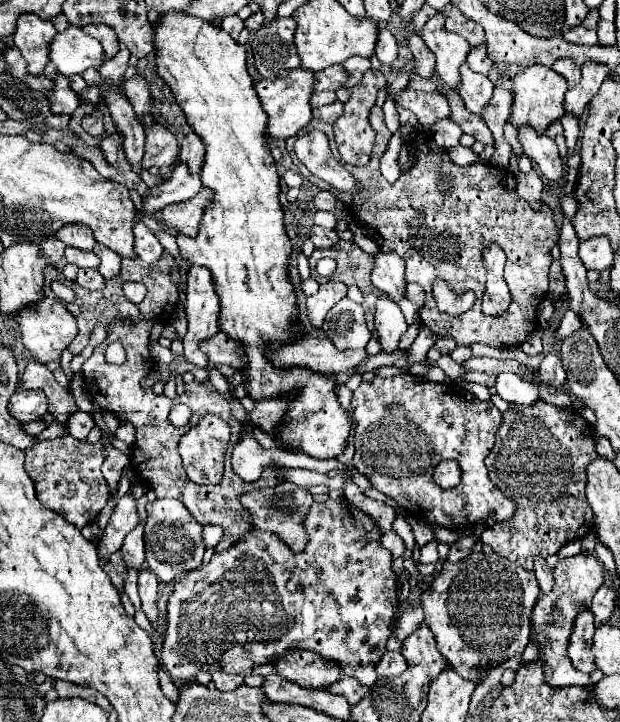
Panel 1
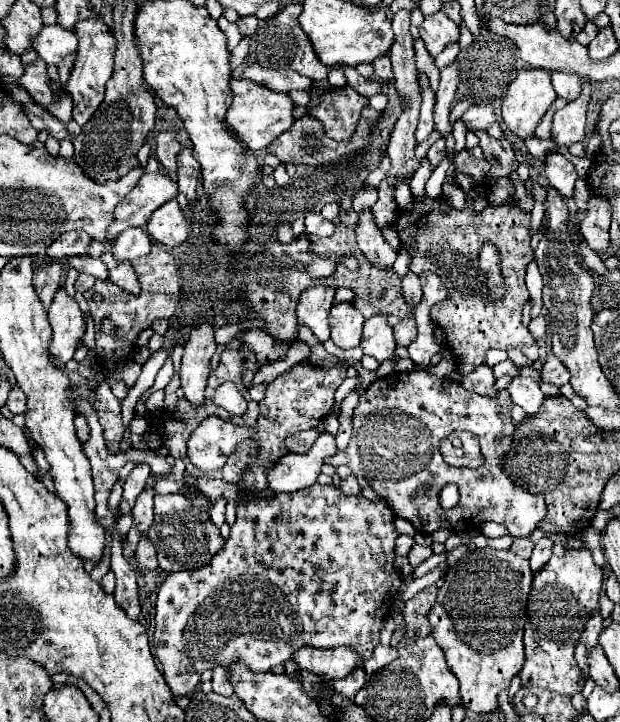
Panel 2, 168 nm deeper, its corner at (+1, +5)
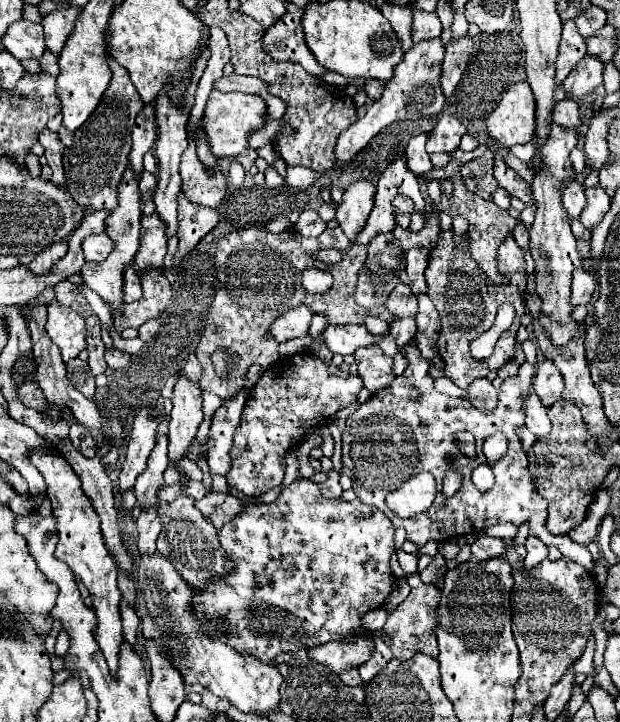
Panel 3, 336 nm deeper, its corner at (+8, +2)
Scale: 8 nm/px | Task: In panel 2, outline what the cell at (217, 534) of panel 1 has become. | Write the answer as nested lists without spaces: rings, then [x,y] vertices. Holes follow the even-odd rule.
[[[216,500],[212,510],[208,512],[210,514],[210,520],[216,528],[220,528],[224,524],[224,508],[226,508],[226,500]]]

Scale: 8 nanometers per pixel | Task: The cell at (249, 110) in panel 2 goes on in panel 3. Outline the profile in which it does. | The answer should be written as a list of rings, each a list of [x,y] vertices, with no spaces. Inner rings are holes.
[[[213,89],[207,99],[205,111],[203,111],[203,119],[201,119],[201,127],[205,129],[205,139],[213,155],[215,157],[237,157],[239,153],[249,149],[247,137],[249,133],[253,133],[257,127],[265,123],[263,115],[265,115],[265,103],[261,97],[245,95],[245,93],[221,93]]]

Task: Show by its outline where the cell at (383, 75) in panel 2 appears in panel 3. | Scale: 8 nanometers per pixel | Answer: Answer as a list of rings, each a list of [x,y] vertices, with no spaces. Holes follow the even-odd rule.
[[[369,79],[369,81],[363,83],[363,91],[365,91],[367,97],[371,97],[371,99],[379,99],[381,93],[383,93],[383,87],[385,87],[385,83],[381,83],[381,81],[377,81],[377,79]]]

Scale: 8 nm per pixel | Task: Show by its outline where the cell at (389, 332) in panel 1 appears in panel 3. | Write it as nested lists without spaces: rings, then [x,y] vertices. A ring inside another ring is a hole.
[[[379,347],[357,349],[355,363],[357,363],[357,375],[363,379],[363,387],[373,395],[387,389],[389,383],[395,379],[393,359],[381,355]]]

